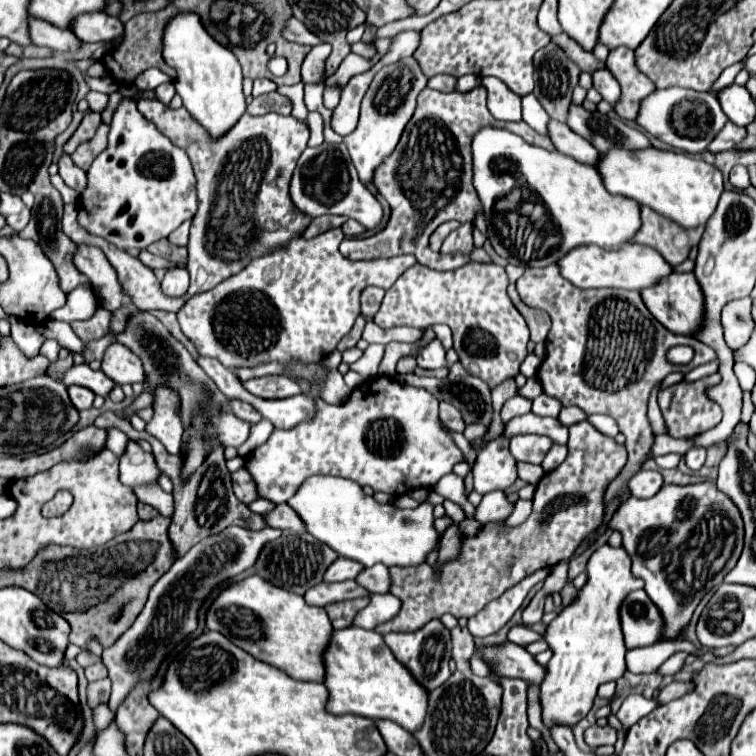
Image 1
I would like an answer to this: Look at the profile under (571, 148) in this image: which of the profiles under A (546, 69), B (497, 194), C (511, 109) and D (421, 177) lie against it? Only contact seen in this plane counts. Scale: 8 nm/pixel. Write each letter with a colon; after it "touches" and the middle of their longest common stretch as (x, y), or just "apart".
A: touches (557, 120)
B: touches (573, 157)
C: apart
D: touches (551, 142)

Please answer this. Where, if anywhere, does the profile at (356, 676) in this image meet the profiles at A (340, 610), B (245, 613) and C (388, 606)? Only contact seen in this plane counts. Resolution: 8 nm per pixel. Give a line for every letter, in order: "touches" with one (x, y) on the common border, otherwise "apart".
A: touches (344, 627)
B: touches (323, 653)
C: touches (363, 627)

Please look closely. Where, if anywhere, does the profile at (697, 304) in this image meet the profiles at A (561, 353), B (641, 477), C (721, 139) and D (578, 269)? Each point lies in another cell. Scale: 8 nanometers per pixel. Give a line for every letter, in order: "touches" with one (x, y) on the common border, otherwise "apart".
A: touches (657, 319)
B: apart
C: apart
D: touches (655, 282)

